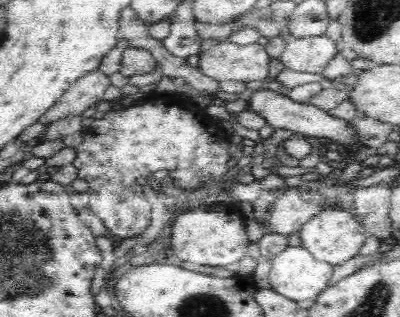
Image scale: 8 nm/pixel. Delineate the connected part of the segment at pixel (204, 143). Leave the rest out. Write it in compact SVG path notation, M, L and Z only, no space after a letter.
M138 102L120 110L104 112L101 119L87 128L82 142L75 147L76 157L72 166L76 168L78 179L88 181L88 205L100 217L112 234L125 239L133 238L144 232L150 225L151 207L142 189L142 175L168 169L173 184L179 188L195 191L201 182L217 179L226 173L226 161L230 159L228 132L199 110L195 103L158 104Z

